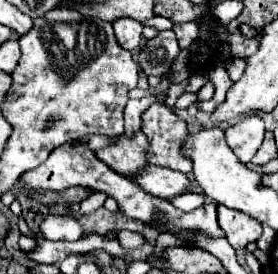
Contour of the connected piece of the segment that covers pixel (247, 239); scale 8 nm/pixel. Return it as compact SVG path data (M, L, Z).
M218 206L218 224L224 230L228 242L236 250L244 250L250 242L256 242L262 234L262 224L248 214L232 208Z

